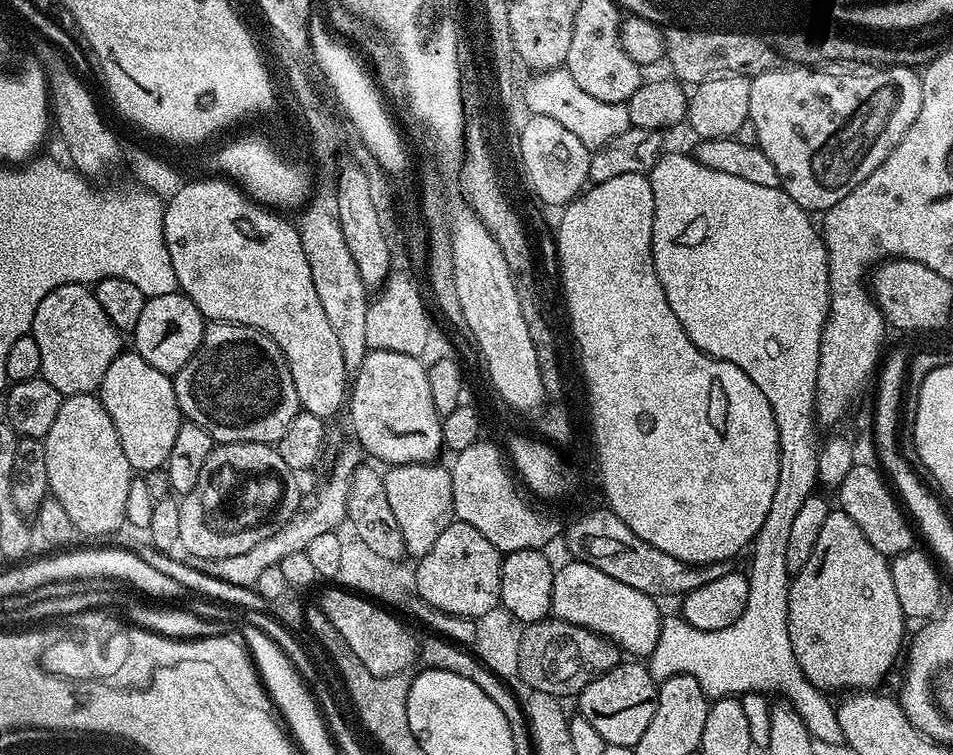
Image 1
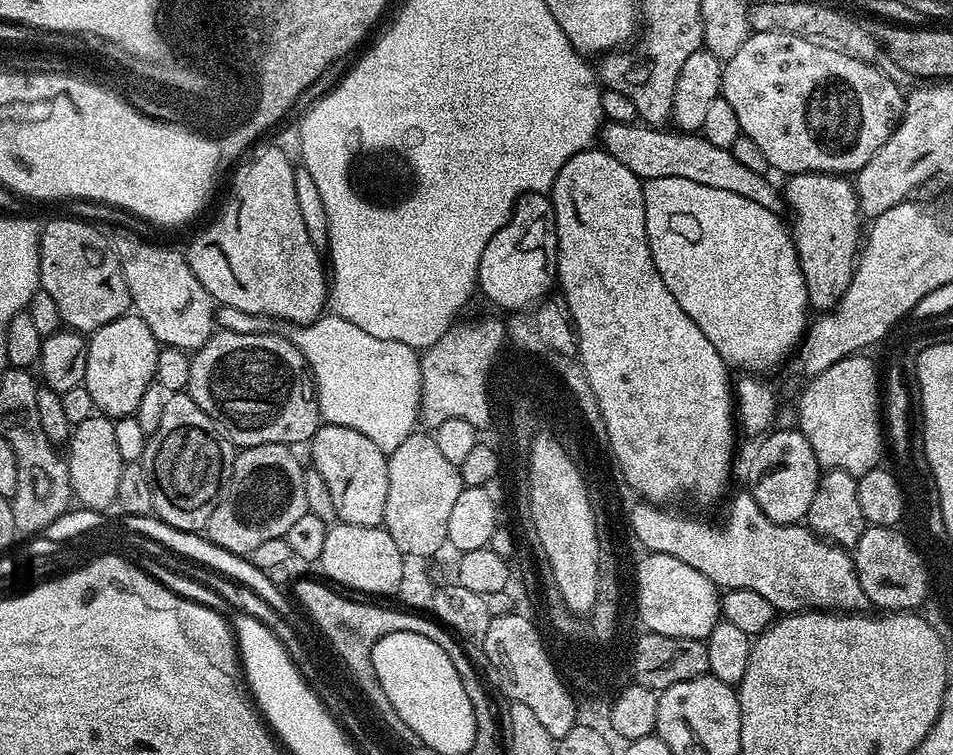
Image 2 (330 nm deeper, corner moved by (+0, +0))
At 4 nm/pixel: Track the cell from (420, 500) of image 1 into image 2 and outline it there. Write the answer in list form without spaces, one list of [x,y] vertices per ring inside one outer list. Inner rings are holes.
[[[420,430],[413,431],[388,456],[388,489],[383,527],[404,556],[416,555],[430,558],[440,547],[448,544],[450,514],[454,502],[464,489],[457,464],[450,462],[438,451],[435,435],[423,436]]]

